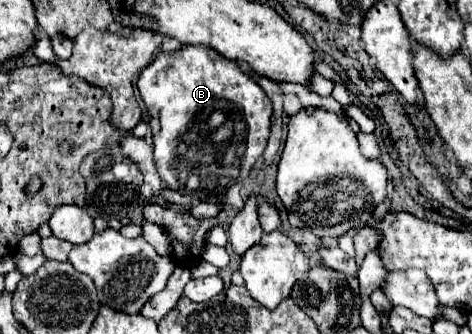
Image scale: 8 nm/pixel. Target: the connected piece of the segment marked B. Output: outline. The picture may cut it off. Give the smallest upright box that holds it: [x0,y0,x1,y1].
[139,45,273,199]

